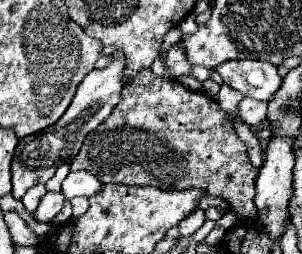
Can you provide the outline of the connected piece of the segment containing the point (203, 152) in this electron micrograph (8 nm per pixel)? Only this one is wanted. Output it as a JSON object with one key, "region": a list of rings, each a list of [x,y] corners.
{"region":[[[143,70],[121,90],[119,104],[113,108],[109,118],[87,136],[83,148],[71,162],[71,170],[87,170],[105,184],[119,182],[125,186],[153,186],[165,190],[197,188],[207,196],[223,198],[239,218],[255,218],[257,214],[253,198],[259,170],[251,164],[247,144],[235,134],[231,120],[219,108],[217,100],[205,92],[189,90],[177,80],[149,76],[149,70]]]}

